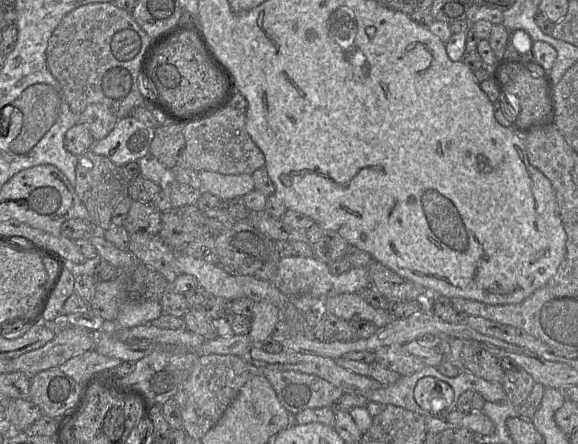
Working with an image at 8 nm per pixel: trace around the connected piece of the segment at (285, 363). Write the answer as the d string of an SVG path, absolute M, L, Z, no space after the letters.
M253 345L242 358L258 368L316 375L336 386L343 394L356 394L365 397L369 402L399 406L424 417L446 417L457 410L458 399L467 390L477 391L488 402L499 403L508 400L502 383L485 380L467 370L462 370L456 377L447 377L439 371L438 367L424 366L411 375L400 377L393 384L381 384L369 376L344 369L332 358L293 350L283 349L280 353L273 354L266 352L261 345Z

